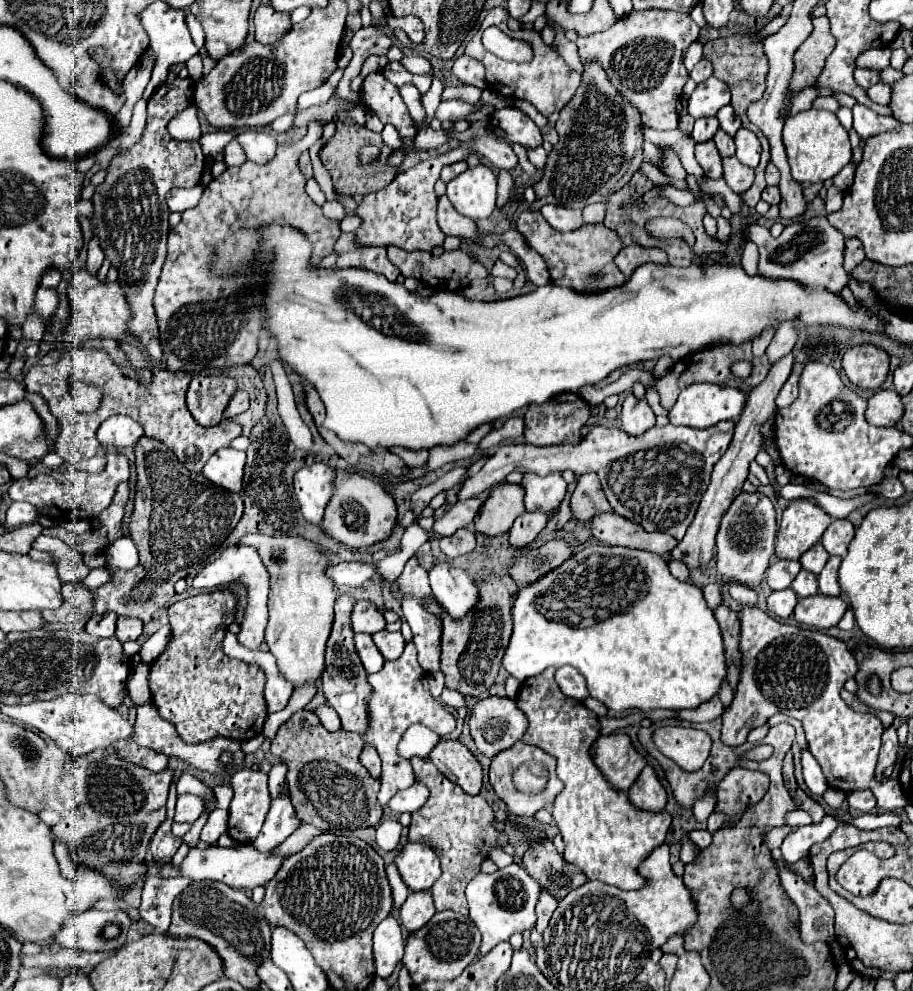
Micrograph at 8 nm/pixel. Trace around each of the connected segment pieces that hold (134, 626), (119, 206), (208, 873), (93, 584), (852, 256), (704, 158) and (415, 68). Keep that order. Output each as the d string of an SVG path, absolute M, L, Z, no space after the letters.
M118 617L118 625L116 625L116 637L118 641L126 643L126 641L136 641L142 635L142 621L134 619L134 617Z
M176 77L174 83L158 87L158 91L152 95L152 99L147 102L147 121L142 141L134 145L126 155L116 155L108 167L106 181L96 187L94 191L94 225L100 237L100 245L104 253L110 257L112 265L118 269L118 275L122 279L124 295L132 307L132 321L130 321L130 331L134 335L134 343L146 347L148 355L152 361L160 363L162 361L162 347L160 347L160 335L158 335L158 319L154 313L154 291L160 279L160 271L166 259L166 239L168 239L168 215L170 209L166 207L166 193L174 187L196 187L200 183L202 171L206 167L206 155L202 153L202 147L198 141L178 141L172 139L166 133L166 125L170 123L172 117L176 117L180 111L192 105L192 95L194 95L194 81L192 79L180 79Z
M214 845L208 849L190 849L180 869L172 869L172 865L168 863L160 869L160 875L162 877L184 875L184 877L190 877L192 881L212 879L212 881L222 881L234 889L254 889L254 887L266 887L266 883L280 869L282 861L284 861L284 857L278 857L272 853L260 853L252 845L238 845L234 849L224 849L224 847Z
M94 569L94 571L90 571L90 573L82 579L82 583L84 583L86 587L90 587L90 589L96 589L96 587L104 585L108 577L110 577L110 573L108 573L106 569Z
M846 239L844 251L844 269L850 273L864 259L864 249L858 239Z
M704 141L696 143L696 161L704 169L704 173L710 179L720 179L722 177L722 163L720 163L720 153L714 145L714 141Z
M402 55L400 63L410 73L428 73L428 75L432 75L432 67L430 67L430 63L424 57L418 57L418 55Z

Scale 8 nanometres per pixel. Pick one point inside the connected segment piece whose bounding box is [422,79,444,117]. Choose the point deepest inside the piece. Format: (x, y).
(431, 99)

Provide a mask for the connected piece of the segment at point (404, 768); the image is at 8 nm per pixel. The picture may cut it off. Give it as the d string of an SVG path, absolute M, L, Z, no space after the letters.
M412 641L406 643L406 649L404 649L400 659L386 661L382 671L368 675L366 679L372 687L372 695L368 699L368 731L366 731L364 739L368 745L372 745L378 751L378 755L382 759L382 777L380 777L378 801L380 801L380 805L388 805L388 801L400 789L408 789L414 783L414 773L412 773L410 761L402 759L396 751L398 741L402 739L404 731L414 723L422 723L422 725L430 727L436 735L444 737L444 735L450 735L454 731L456 721L454 721L452 713L446 707L442 707L440 701L436 701L430 695L428 673L420 667L420 663L416 659L416 647Z

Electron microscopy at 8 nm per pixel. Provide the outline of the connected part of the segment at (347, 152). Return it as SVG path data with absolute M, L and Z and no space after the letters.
M336 121L336 133L334 137L322 147L320 151L320 159L324 163L324 167L330 171L332 181L334 181L334 189L338 195L366 195L366 193L374 193L382 187L386 187L388 183L392 183L392 179L398 175L400 167L392 167L388 165L388 153L386 157L380 157L380 161L374 167L360 167L358 161L358 151L360 147L364 147L366 141L366 129L360 125L350 125L344 121Z

